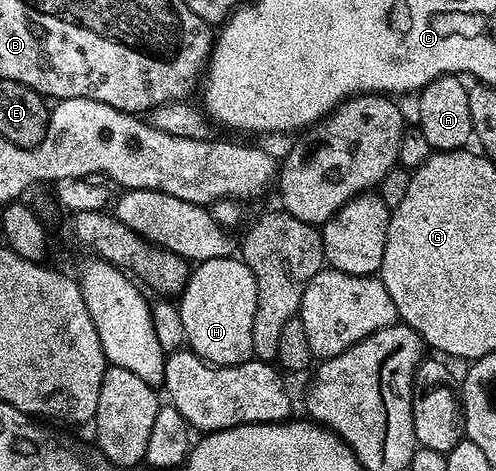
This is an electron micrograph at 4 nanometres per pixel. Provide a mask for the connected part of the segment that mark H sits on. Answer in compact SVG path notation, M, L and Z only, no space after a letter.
M236 255L211 258L194 267L189 273L189 281L179 293L179 307L183 318L185 344L209 364L242 364L245 360L254 359L251 328L255 326L255 310L257 309L257 279L253 271L245 265L245 261Z

